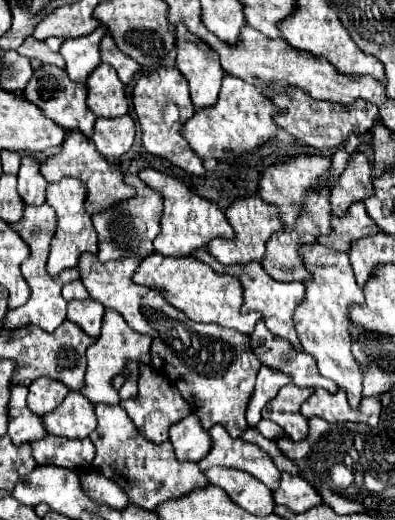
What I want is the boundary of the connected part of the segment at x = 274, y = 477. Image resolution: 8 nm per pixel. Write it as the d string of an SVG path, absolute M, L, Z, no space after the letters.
M216 424L210 428L212 448L204 460L198 462L200 470L208 470L212 466L226 466L236 468L252 474L256 480L266 484L270 490L276 490L280 484L280 470L274 466L274 462L268 458L264 450L260 450L254 444L248 444L244 440L230 438L224 426Z

